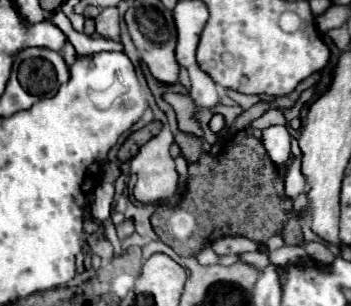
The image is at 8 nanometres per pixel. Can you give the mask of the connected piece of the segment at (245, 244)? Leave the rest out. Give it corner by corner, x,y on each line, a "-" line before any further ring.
221,237
215,241
215,253
217,255
237,255
243,251
255,251
257,243
253,243
247,237

